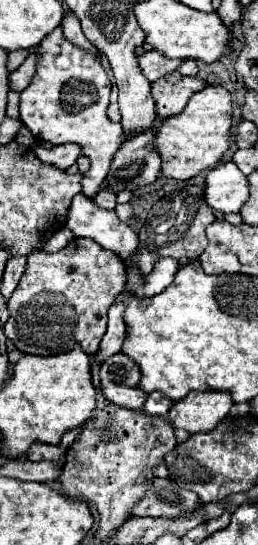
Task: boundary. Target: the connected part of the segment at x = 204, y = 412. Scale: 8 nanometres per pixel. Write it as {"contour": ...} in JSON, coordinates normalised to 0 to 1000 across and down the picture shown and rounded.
{"contour":[[[736,719],[721,730],[674,738],[667,752],[651,756],[651,774],[674,785],[705,785],[736,796],[814,793],[860,767],[884,763],[899,745],[907,738],[884,719]]]}

